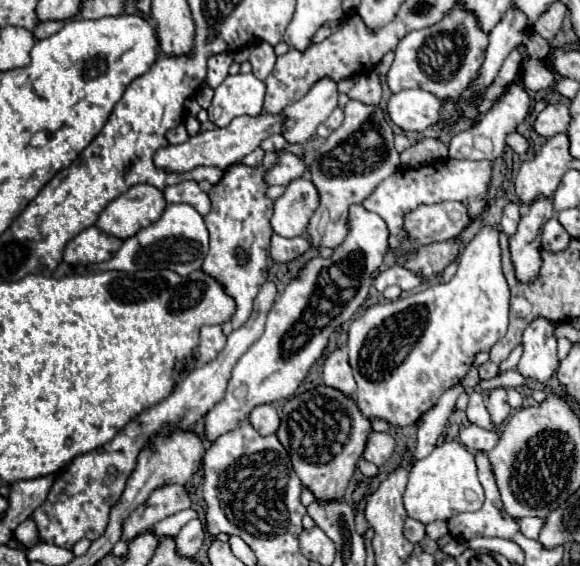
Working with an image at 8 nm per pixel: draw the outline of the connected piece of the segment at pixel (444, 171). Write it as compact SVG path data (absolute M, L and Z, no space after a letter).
M446 159L446 161L438 161L426 167L418 167L418 169L410 169L410 167L400 167L394 175L390 175L390 179L384 179L374 193L364 199L364 207L368 211L378 213L390 229L390 251L384 257L384 265L380 267L380 271L384 267L388 267L394 261L394 247L398 245L400 237L406 235L404 227L402 227L402 217L404 213L416 209L422 203L440 203L446 199L454 199L454 201L462 201L470 207L470 213L474 217L478 217L482 213L482 209L486 207L486 193L492 181L492 163L490 161L466 161L466 159Z

